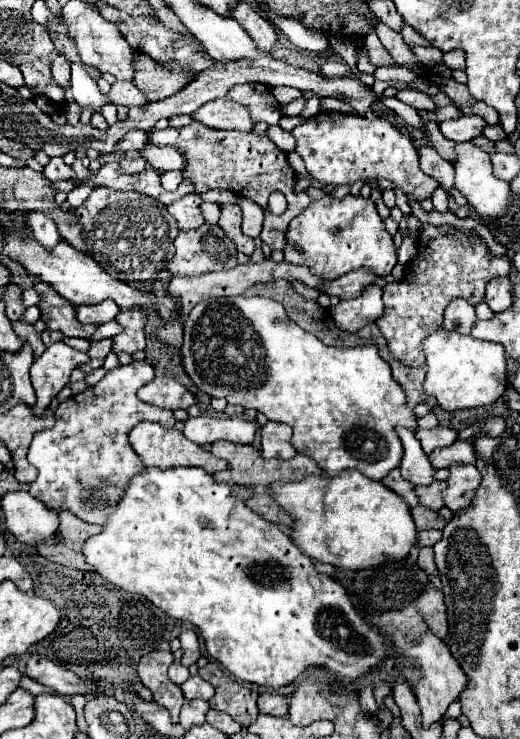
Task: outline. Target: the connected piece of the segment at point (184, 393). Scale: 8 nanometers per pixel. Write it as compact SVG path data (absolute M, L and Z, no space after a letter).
M166 376L154 378L146 386L142 386L138 390L138 398L142 402L148 402L166 410L176 410L176 408L186 410L194 404L192 392L186 386L182 386L178 380L166 378Z

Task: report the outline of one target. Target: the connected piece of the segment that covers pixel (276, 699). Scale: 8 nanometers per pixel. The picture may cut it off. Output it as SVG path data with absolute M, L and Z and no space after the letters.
M260 694L258 696L258 708L264 714L272 714L272 716L286 716L288 714L288 696L282 694Z

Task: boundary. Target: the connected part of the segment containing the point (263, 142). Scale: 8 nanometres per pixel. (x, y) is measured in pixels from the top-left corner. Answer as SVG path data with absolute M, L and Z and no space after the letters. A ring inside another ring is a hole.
M192 122L184 128L152 128L148 130L148 140L154 146L176 146L180 148L186 158L188 166L184 168L184 178L196 182L196 192L208 192L214 188L232 190L244 198L254 200L260 208L266 210L266 230L262 230L260 240L270 246L270 250L282 250L284 234L292 218L302 212L310 198L306 192L294 191L297 176L287 160L287 154L281 151L266 134L256 136L250 132L230 132L230 130L210 130L198 122ZM294 178L294 179L293 179ZM272 192L282 192L288 198L288 208L284 214L276 216L268 210L268 196Z

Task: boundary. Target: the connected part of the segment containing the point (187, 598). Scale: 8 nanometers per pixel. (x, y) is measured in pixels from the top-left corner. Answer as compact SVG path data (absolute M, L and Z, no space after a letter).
M144 468L140 470L134 478L130 478L128 486L124 488L116 508L112 514L108 514L106 524L102 526L102 532L96 536L90 536L88 540L84 540L80 544L80 550L86 558L86 564L90 564L102 578L106 578L110 584L114 584L116 588L122 588L126 592L132 594L140 594L144 598L148 598L154 606L158 606L160 610L164 610L168 616L178 618L178 620L188 620L194 626L200 628L204 644L206 644L206 652L208 656L212 656L214 660L218 660L232 676L244 680L244 682L254 682L260 686L270 686L270 688L280 688L284 684L294 682L306 668L310 666L324 666L328 668L332 674L336 674L336 680L340 684L348 684L352 680L356 680L358 676L362 676L364 672L368 672L370 668L376 668L378 662L390 654L390 648L384 644L382 634L374 632L354 610L346 590L334 582L332 578L318 574L312 560L306 558L288 538L288 534L284 534L284 530L272 522L266 522L264 518L260 518L258 514L254 514L244 502L242 496L238 494L238 486L234 486L234 482L216 482L212 478L212 474L206 474L202 468Z

